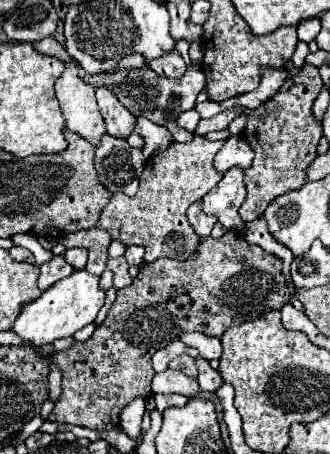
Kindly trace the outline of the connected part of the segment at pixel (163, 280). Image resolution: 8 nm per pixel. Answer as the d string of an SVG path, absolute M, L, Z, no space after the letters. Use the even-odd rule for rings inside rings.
M227 231L221 239L207 237L199 243L193 257L187 261L157 259L153 263L143 263L139 275L125 289L117 291L117 299L111 305L105 321L93 331L87 343L75 343L69 351L51 353L51 363L63 373L63 393L49 415L49 421L83 425L95 431L111 431L119 427L119 413L137 397L151 395L151 355L169 345L181 333L199 331L207 337L221 337L231 325L241 325L263 315L263 311L281 309L289 299L289 291L283 277L281 289L281 263L275 255L263 251L261 247L249 245L241 231Z

